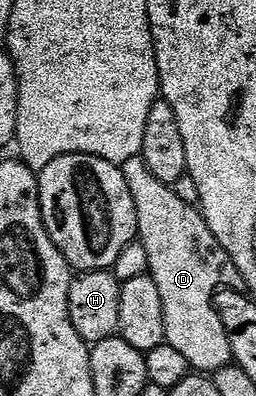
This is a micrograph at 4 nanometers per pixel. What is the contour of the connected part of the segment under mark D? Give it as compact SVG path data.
M141 156L128 159L120 168L128 183L128 191L132 191L132 203L136 203L137 240L141 241L144 251L148 251L148 276L156 283L160 299L164 303L165 344L176 347L176 351L180 351L180 355L188 359L191 370L202 375L213 375L232 361L228 335L214 308L214 296L223 284L222 268L227 268L228 265L226 253L220 247L216 235L212 235L201 212L195 206L184 203L184 199L180 199L180 195L176 195L171 186L160 183L160 179L156 179L156 175L148 171Z

